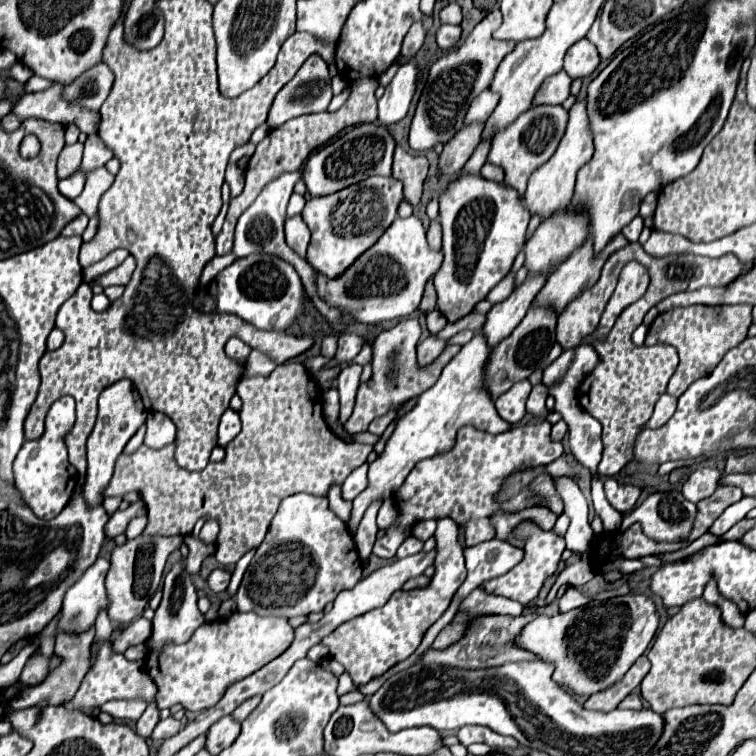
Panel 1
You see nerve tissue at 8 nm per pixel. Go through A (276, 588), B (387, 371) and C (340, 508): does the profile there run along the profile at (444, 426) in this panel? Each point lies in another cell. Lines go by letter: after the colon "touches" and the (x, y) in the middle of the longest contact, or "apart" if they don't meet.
A: touches (348, 528)
B: touches (440, 372)
C: touches (350, 510)

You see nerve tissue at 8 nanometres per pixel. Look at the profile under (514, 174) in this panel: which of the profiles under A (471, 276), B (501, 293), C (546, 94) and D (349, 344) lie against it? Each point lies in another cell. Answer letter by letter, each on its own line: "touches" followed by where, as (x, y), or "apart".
A: touches (513, 188)
B: apart
C: touches (547, 103)
D: apart

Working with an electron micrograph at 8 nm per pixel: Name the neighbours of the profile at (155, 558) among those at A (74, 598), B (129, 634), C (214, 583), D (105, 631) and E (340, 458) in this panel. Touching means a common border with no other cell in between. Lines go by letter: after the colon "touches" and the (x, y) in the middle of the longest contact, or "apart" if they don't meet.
A: touches (104, 585)
B: touches (133, 619)
C: apart
D: touches (109, 617)
E: touches (162, 536)

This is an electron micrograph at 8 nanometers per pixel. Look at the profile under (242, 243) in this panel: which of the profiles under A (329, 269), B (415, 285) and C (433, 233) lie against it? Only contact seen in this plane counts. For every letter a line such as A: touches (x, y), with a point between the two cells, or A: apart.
A: touches (310, 264)
B: touches (323, 299)
C: apart

